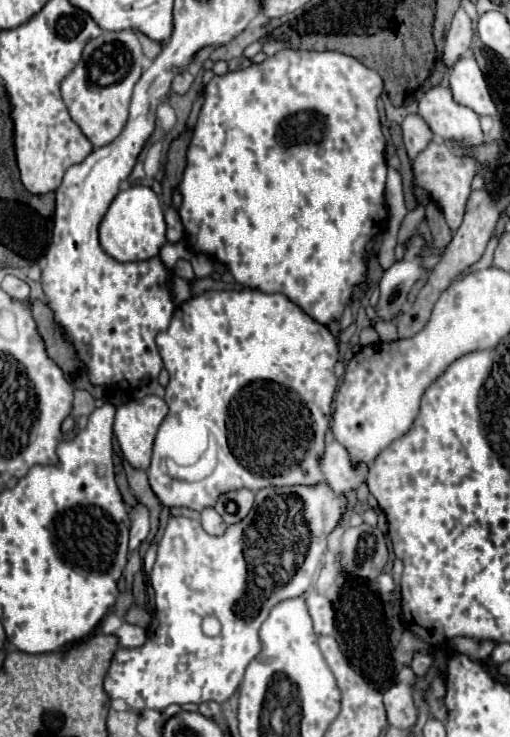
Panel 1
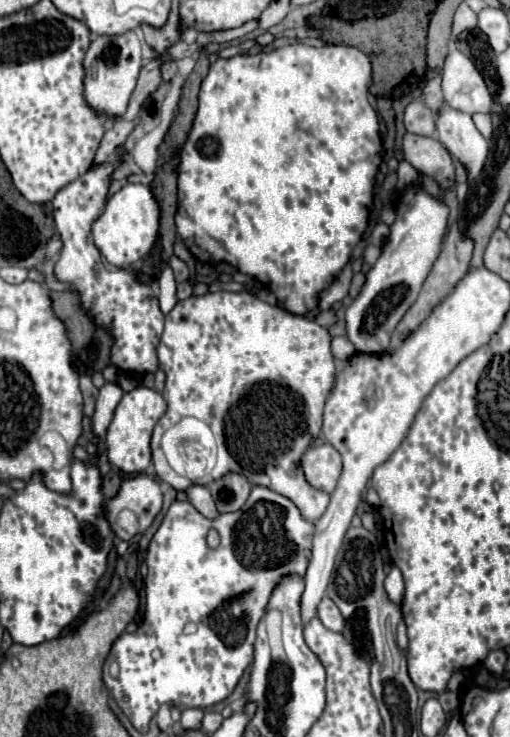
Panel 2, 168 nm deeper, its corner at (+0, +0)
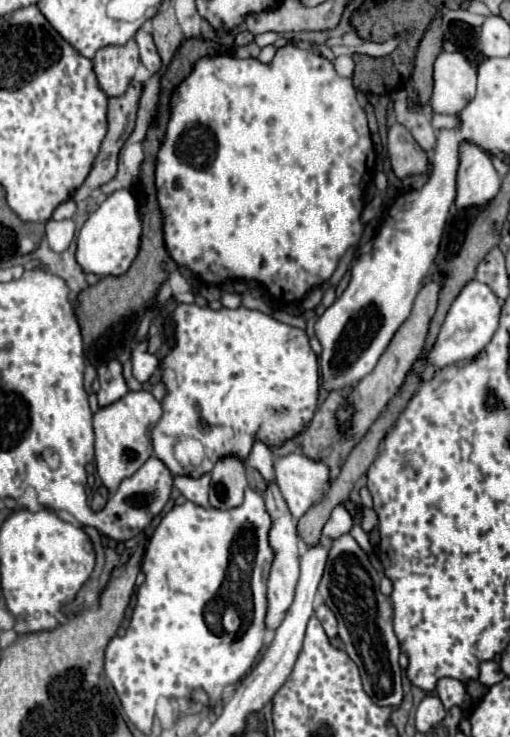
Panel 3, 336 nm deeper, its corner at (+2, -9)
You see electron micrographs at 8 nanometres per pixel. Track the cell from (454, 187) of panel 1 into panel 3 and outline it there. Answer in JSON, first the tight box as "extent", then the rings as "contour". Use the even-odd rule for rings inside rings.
{"extent":[387,124,429,178],"contour":[[[393,124],[389,128],[387,136],[387,146],[389,146],[389,158],[391,166],[397,178],[407,178],[415,174],[425,174],[429,168],[425,150],[417,146],[415,138],[409,134],[409,130],[401,124]]]}

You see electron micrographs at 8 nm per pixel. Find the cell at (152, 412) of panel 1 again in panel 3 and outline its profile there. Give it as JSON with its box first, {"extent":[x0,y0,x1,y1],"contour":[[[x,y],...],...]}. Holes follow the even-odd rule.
{"extent":[93,390,163,492],"contour":[[[139,390],[127,392],[121,400],[113,402],[111,406],[99,408],[99,412],[93,416],[97,472],[109,492],[115,492],[125,478],[133,476],[153,456],[151,430],[155,428],[161,414],[163,410],[155,396],[147,390]]]}

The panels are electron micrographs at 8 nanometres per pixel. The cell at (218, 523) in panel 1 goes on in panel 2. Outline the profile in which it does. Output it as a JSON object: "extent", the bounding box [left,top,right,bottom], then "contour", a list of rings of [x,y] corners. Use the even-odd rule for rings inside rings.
{"extent":[185,485,219,517],"contour":[[[191,485],[185,493],[187,493],[189,501],[195,505],[195,509],[199,509],[199,513],[203,513],[205,517],[217,517],[219,515],[207,485]]]}

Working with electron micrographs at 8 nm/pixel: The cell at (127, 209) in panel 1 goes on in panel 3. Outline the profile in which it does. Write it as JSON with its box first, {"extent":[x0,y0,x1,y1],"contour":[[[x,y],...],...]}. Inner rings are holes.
{"extent":[77,190,143,276],"contour":[[[117,190],[107,196],[107,200],[91,212],[87,222],[83,224],[77,240],[77,262],[85,272],[97,276],[117,276],[123,274],[137,256],[141,242],[143,218],[139,214],[137,200],[129,190]]]}

